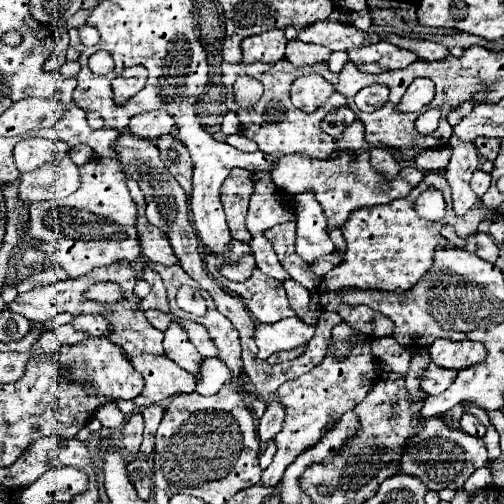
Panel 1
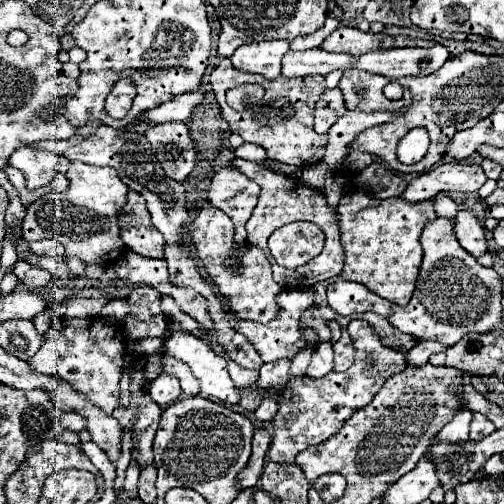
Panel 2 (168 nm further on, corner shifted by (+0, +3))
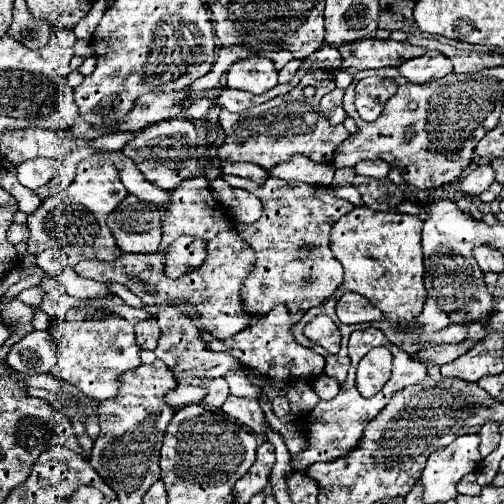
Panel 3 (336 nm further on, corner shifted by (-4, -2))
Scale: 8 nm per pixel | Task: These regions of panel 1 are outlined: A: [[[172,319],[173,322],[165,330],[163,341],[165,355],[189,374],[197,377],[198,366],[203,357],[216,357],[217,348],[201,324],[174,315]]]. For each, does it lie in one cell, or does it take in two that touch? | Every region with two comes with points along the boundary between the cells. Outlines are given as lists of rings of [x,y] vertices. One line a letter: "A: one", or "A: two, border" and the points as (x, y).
A: two, border (173, 321), (176, 320), (186, 330), (189, 341), (203, 356)

